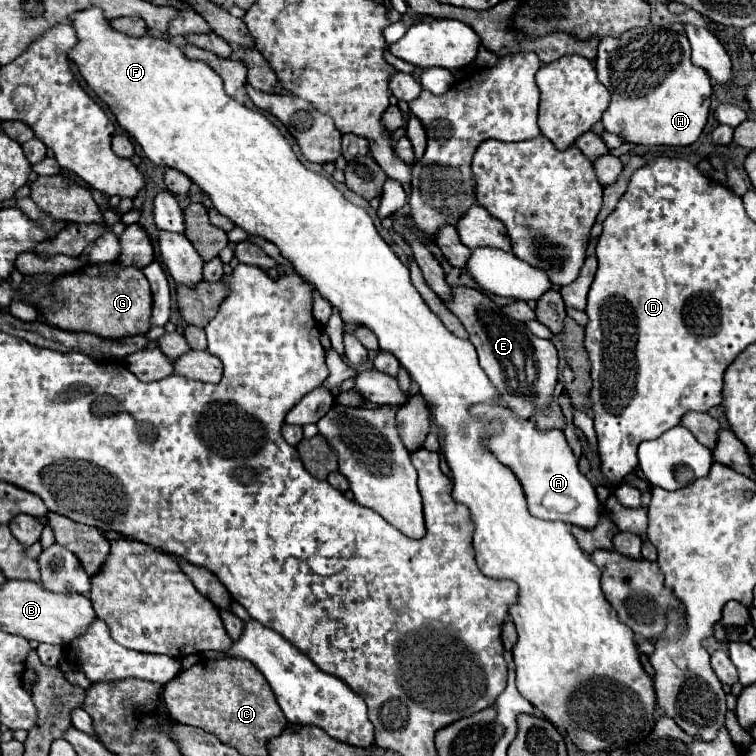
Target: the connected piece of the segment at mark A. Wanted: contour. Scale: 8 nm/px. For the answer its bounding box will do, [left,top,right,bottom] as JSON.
[472,404,600,528]

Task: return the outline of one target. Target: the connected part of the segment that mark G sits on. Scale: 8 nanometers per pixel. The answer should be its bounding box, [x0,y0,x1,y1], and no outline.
[42,262,152,338]

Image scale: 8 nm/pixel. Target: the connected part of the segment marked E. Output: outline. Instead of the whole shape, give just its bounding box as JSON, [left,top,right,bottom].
[444,286,558,418]

